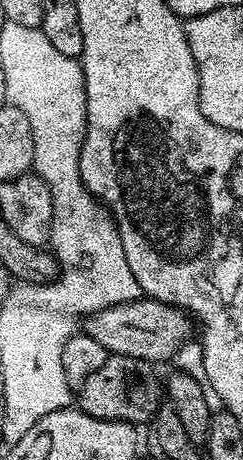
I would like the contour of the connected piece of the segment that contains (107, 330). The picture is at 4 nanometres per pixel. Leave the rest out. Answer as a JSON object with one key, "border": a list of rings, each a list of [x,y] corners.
{"border":[[[148,298],[116,304],[110,308],[100,308],[98,312],[88,313],[84,318],[84,335],[99,342],[99,346],[103,346],[109,353],[115,356],[143,358],[150,362],[172,361],[177,352],[190,343],[189,335],[192,332],[194,335],[195,332],[195,324],[190,313]]]}

